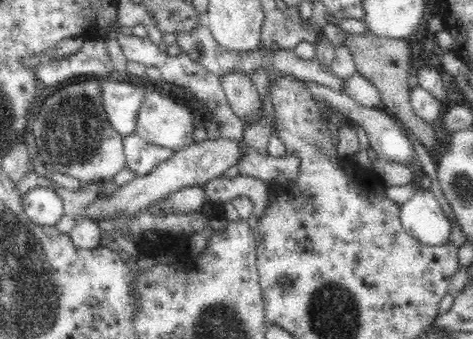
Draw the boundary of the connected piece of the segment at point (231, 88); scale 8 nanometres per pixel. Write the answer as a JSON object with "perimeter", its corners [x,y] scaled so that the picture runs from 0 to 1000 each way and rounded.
{"perimeter":[[[497,206],[465,218],[474,277],[493,330],[505,354],[516,348],[533,354],[529,366],[514,360],[516,372],[533,372],[556,330],[556,301],[526,221],[529,215]]]}

